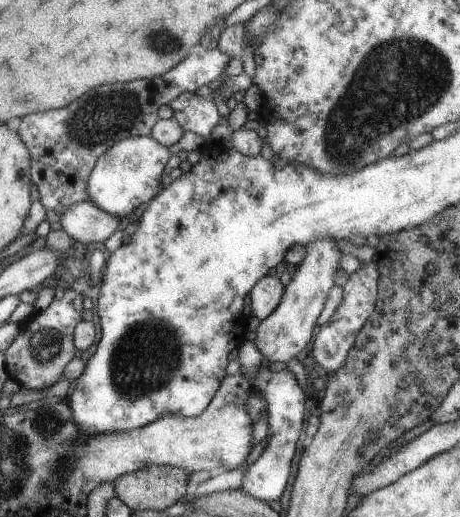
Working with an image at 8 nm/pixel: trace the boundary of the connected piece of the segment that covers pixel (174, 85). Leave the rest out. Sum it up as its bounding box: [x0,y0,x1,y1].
[18,45,229,214]

